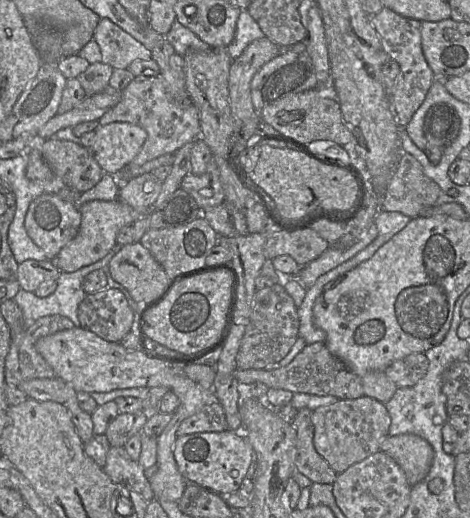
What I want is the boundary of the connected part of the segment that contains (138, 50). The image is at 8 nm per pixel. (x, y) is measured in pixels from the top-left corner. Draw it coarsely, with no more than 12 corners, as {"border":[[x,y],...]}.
{"border":[[107,18],[94,40],[114,69],[149,60],[151,51]]}

